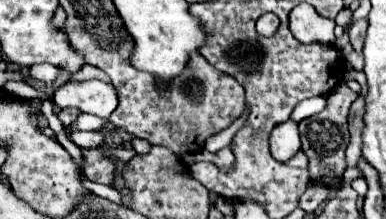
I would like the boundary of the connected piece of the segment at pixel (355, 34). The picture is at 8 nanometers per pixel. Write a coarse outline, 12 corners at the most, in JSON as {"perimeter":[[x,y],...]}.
{"perimeter":[[356,21],[348,31],[356,53],[362,53],[368,21]]}

